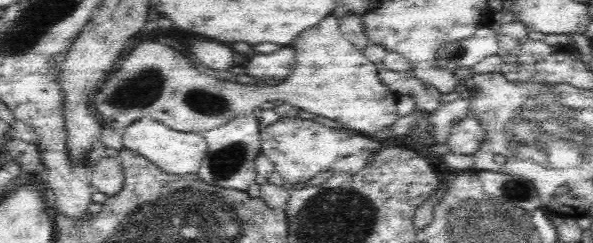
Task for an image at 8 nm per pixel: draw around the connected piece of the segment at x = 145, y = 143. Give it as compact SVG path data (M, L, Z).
M142 117L142 119L128 125L123 131L122 143L122 147L140 154L146 160L156 164L156 167L164 173L175 176L196 174L207 152L204 134L179 132L150 117Z

